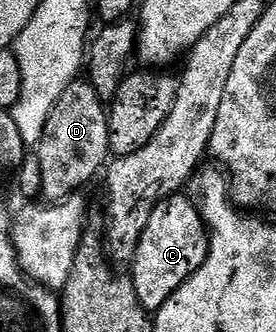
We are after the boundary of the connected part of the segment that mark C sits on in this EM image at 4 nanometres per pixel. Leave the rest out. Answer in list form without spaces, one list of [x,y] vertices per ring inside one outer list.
[[[188,195],[169,196],[159,202],[151,214],[151,222],[147,222],[147,230],[143,230],[143,238],[139,238],[139,246],[131,261],[131,279],[146,312],[156,314],[167,298],[195,275],[207,257],[209,230]]]

